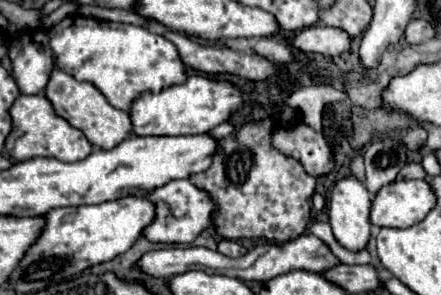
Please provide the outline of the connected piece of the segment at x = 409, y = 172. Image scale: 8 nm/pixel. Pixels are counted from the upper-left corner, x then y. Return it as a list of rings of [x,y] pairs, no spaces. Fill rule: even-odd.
[[[407,164],[401,168],[399,176],[403,180],[413,180],[413,178],[425,178],[425,170],[421,168],[421,164]]]

